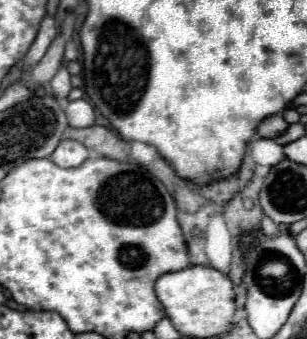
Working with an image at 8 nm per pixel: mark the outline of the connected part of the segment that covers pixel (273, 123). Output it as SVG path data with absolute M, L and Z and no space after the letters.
M273 114L273 116L267 116L265 120L261 120L261 124L257 126L257 134L261 138L275 138L275 136L283 134L287 126L289 124L283 120L281 114Z

